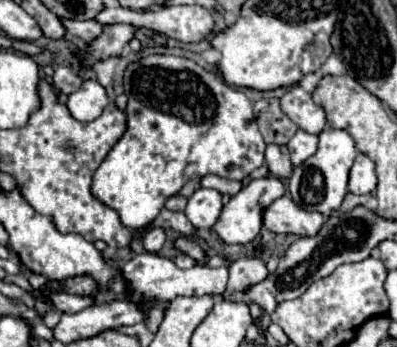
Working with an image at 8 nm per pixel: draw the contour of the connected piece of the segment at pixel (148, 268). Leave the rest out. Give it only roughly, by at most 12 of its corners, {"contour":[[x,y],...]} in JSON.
{"contour":[[154,253],[122,269],[128,291],[166,303],[222,295],[228,267],[180,269]]}

